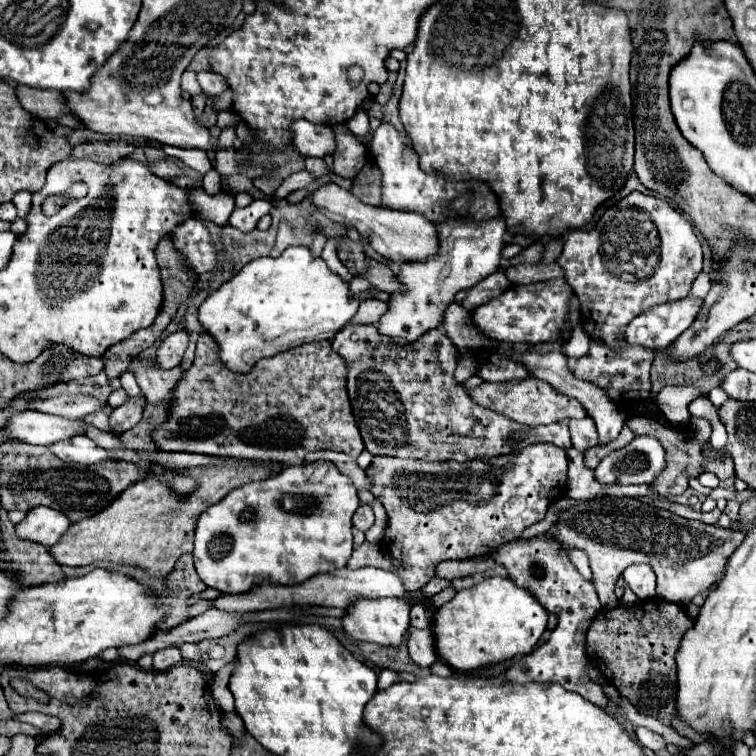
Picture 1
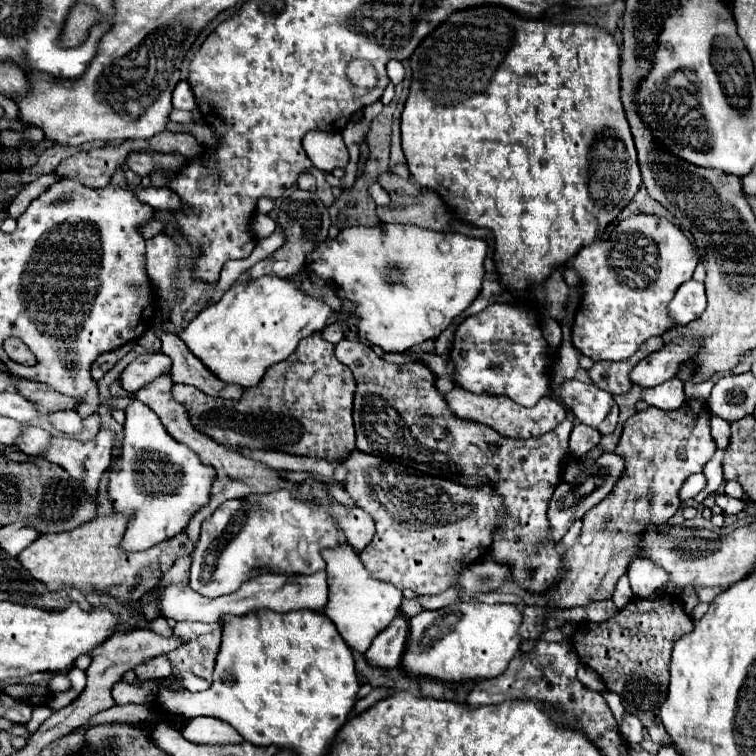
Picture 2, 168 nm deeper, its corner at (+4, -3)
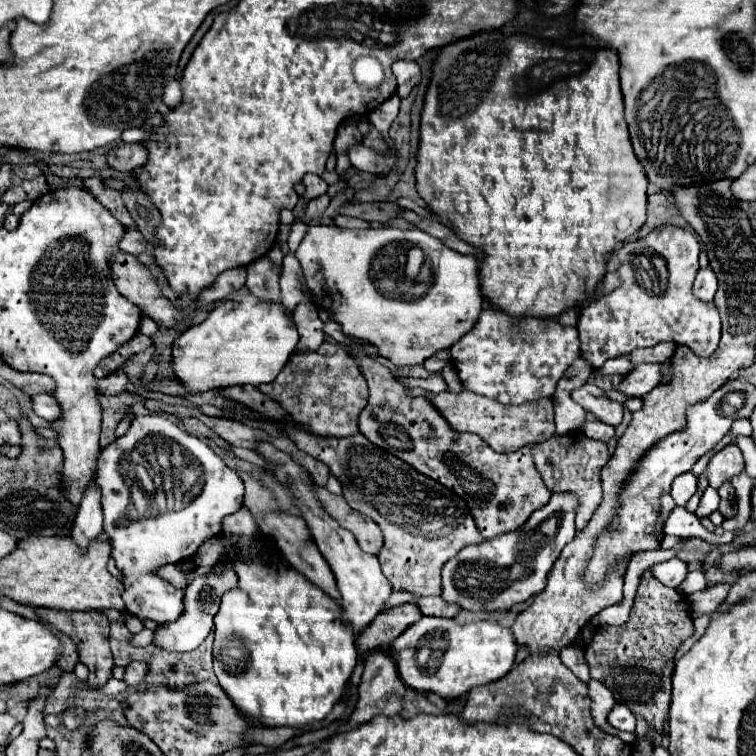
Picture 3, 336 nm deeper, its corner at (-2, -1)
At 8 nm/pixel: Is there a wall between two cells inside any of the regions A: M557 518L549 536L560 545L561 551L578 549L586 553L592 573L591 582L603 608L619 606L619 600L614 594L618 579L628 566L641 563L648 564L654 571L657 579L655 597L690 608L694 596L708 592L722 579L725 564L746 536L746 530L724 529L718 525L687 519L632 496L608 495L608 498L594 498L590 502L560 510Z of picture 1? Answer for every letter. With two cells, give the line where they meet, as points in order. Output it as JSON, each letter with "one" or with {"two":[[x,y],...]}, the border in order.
{"A":"one"}

